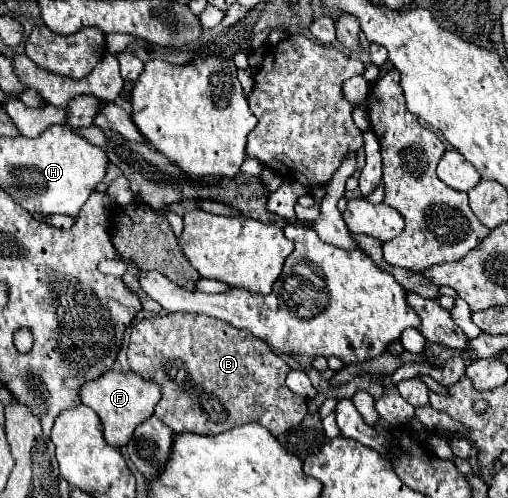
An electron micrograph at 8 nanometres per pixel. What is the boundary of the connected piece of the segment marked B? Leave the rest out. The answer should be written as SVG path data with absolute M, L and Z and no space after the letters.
M172 313L142 319L132 327L130 333L128 363L134 373L160 385L162 399L158 401L154 415L158 415L158 419L166 427L170 427L174 435L218 435L232 427L258 423L278 437L288 429L300 425L300 421L308 413L306 399L292 393L284 383L286 373L290 369L288 363L262 339L254 337L252 333L246 333L244 329L234 329L230 323L212 317Z

